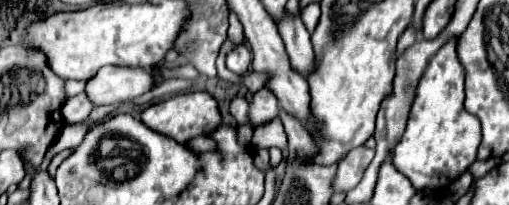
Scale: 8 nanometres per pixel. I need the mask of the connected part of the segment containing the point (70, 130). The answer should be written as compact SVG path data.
M91 122L87 123L76 123L76 124L66 124L61 130L55 143L50 147L45 155L43 162L37 166L38 170L47 170L47 167L51 159L59 152L67 149L73 148L80 145L83 141L86 131L91 126Z

